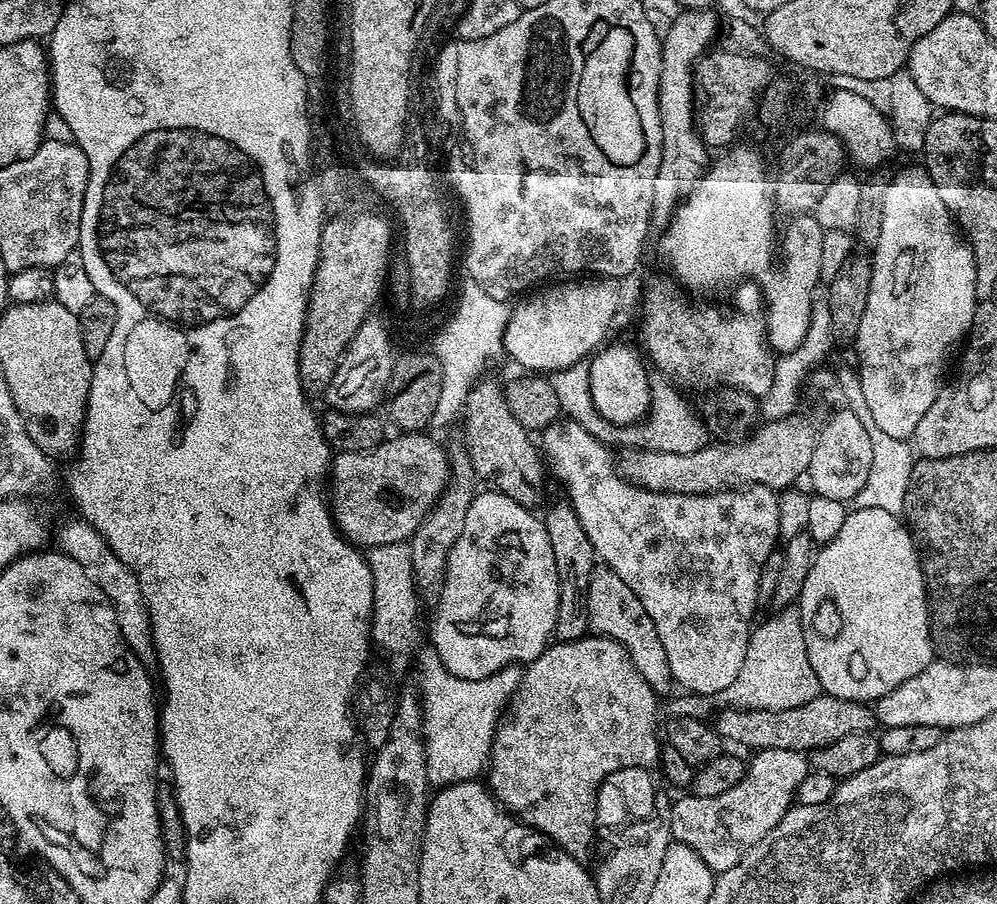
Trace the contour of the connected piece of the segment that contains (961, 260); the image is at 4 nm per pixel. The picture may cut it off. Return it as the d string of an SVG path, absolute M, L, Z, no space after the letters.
M923 167L904 168L889 179L886 202L882 202L882 234L878 234L870 259L870 294L866 298L862 326L858 326L854 341L860 355L858 371L862 398L866 398L866 406L870 406L875 425L891 437L907 441L914 434L922 414L934 406L934 398L945 379L948 359L952 355L955 357L965 343L976 313L976 259L972 246L962 235L950 210L946 210L946 202L942 202Z

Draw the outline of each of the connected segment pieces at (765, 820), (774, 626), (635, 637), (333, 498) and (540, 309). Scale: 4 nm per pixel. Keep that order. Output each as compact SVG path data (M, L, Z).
M762 750L753 755L753 760L747 761L744 769L742 782L726 794L714 794L713 796L697 796L695 794L684 794L681 800L672 800L670 804L670 827L673 841L677 844L690 846L710 866L713 873L719 874L730 870L751 848L758 846L774 826L783 818L788 809L793 807L797 799L799 784L807 778L810 773L810 764L805 753L794 750Z
M789 606L773 613L769 620L753 627L746 646L746 658L742 658L742 670L738 670L738 678L734 678L726 690L715 697L680 694L677 700L667 701L667 715L708 718L722 708L794 710L794 706L802 706L821 695L822 689L814 674L814 666L810 666L810 658L806 654L799 607Z
M597 563L590 574L588 587L588 627L597 636L609 636L616 640L630 654L638 674L646 678L646 682L657 697L664 698L674 681L670 674L670 662L666 659L666 646L662 646L662 638L658 638L658 630L652 624L652 619L646 614L646 606L638 602L638 594L614 574L614 570L607 568L604 563Z
M423 431L404 432L396 434L398 436L385 438L378 446L368 452L339 452L337 451L332 458L332 467L330 469L330 507L332 510L332 520L340 530L340 535L350 543L359 546L361 549L377 548L378 546L386 546L387 544L403 544L411 541L414 530L418 530L418 526L426 518L428 512L432 511L432 507L438 502L438 498L447 488L450 479L450 456L444 448L436 440L431 440L428 434Z
M608 278L569 280L572 280L569 284L553 283L548 286L553 288L537 291L532 294L537 296L529 295L525 304L511 309L509 324L505 328L504 350L529 373L553 374L574 367L591 357L609 339L608 331L620 308L620 292L612 285L615 283Z

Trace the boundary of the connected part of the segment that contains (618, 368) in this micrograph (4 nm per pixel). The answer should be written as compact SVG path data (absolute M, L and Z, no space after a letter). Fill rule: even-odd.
M611 344L588 364L590 394L593 395L593 406L599 413L599 419L614 425L631 426L648 415L652 384L648 380L648 372L644 369L646 364L640 352L636 353L628 344Z

